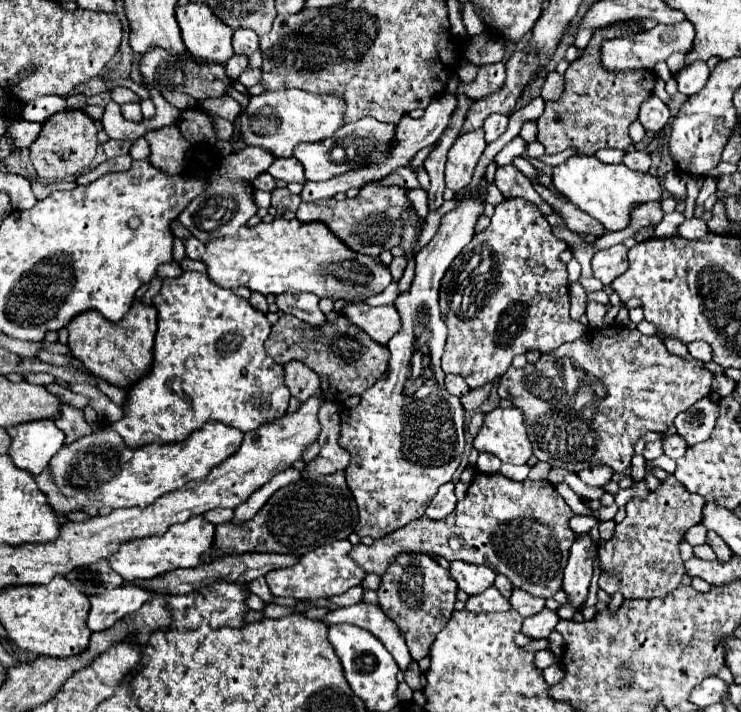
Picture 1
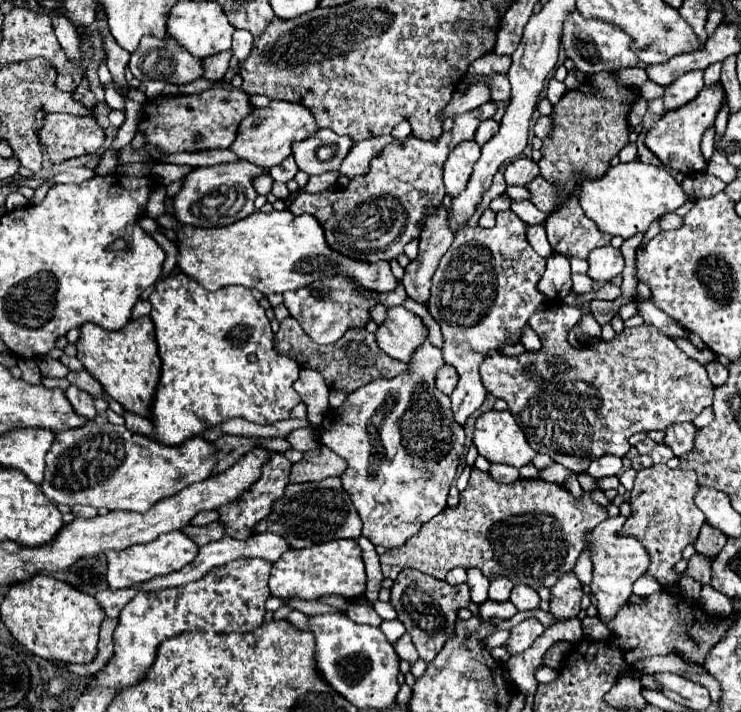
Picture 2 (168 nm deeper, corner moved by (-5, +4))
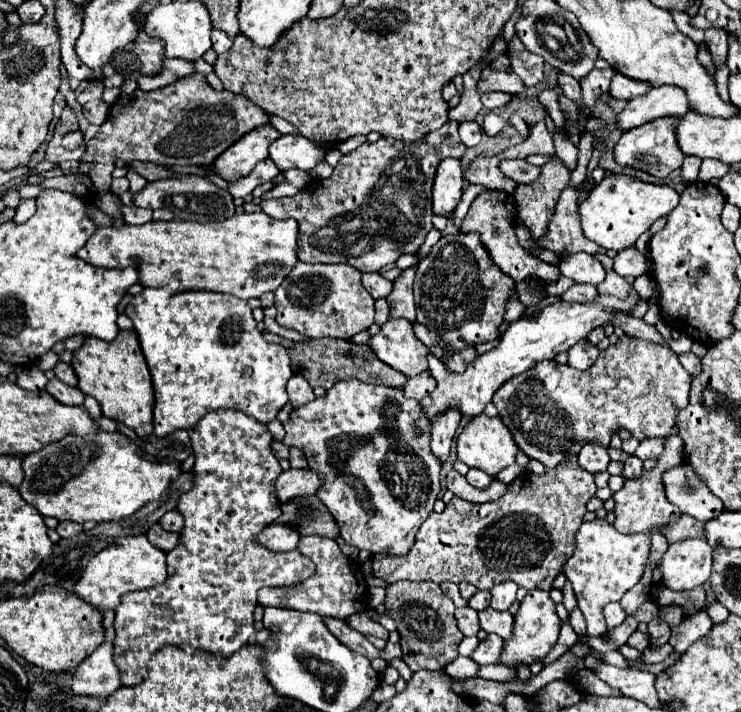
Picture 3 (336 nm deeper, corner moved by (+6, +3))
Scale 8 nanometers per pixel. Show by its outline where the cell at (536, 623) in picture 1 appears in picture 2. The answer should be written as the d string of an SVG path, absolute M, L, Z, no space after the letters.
M525 619L511 629L511 635L503 647L509 651L509 655L519 655L529 649L543 631L545 627L537 619Z

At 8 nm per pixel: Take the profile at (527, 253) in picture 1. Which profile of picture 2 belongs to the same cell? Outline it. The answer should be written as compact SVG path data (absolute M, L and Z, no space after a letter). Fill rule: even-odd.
M513 211L497 213L497 225L491 229L463 229L455 235L453 245L441 257L433 275L427 309L441 325L445 339L443 359L459 373L457 387L451 393L451 409L459 425L465 425L465 419L485 401L487 391L479 377L483 355L507 343L517 343L527 319L549 305L547 297L537 291L537 283L545 271L545 259L531 251L525 229L527 223ZM471 231L473 237L469 235Z

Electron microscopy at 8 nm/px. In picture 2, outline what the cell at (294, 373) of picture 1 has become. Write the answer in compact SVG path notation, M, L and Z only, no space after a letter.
M301 369L301 375L293 387L301 395L301 401L307 405L309 423L313 427L317 427L321 423L325 411L329 409L329 403L327 403L329 387L325 385L323 375L319 375L319 371Z

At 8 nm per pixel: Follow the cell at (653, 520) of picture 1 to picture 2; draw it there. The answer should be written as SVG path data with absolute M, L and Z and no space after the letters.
M653 465L649 469L637 471L635 487L631 491L631 517L623 525L623 535L633 535L647 547L651 555L647 573L657 577L663 587L679 577L673 567L681 559L681 551L697 539L699 529L705 523L705 515L693 501L697 485L697 475L691 469L669 469L667 465Z

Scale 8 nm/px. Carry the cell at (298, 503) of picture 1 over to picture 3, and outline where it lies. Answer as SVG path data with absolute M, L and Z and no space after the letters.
M316 494L282 502L280 510L282 514L272 524L292 526L300 532L300 536L324 536L324 538L340 536L340 528L334 516Z

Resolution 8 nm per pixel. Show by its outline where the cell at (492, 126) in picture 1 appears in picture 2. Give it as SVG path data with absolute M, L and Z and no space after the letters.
M493 119L483 121L483 123L479 125L479 129L475 131L475 141L477 141L477 145L485 145L485 143L495 135L495 131L499 131L499 123L497 123L497 121L493 121Z

